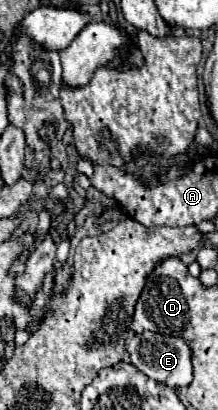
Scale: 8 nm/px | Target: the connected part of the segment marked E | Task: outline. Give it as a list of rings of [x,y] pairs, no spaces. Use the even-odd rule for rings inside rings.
[[[144,332],[136,334],[126,346],[132,364],[148,378],[162,382],[170,388],[186,388],[192,382],[192,350],[186,340],[172,340],[172,336]]]

